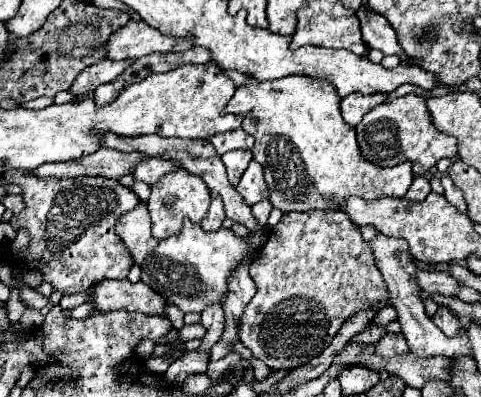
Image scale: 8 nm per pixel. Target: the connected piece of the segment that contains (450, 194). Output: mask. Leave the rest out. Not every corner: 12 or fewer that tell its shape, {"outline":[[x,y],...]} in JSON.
{"outline":[[445,174],[441,184],[443,196],[461,212],[465,212],[463,192]]}

